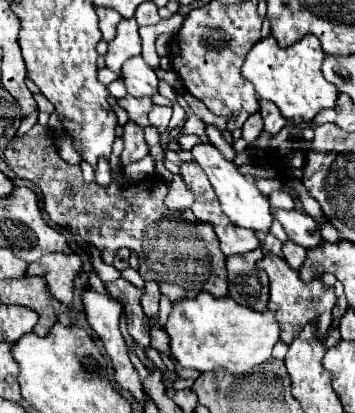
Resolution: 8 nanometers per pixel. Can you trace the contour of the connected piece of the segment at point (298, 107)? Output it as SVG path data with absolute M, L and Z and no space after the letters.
M269 35L255 43L255 47L249 51L243 65L243 77L255 85L255 93L261 99L277 103L285 119L293 119L295 123L313 121L321 109L331 109L337 101L337 89L321 75L323 57L325 53L315 35L305 35L291 47L279 47L275 37Z

